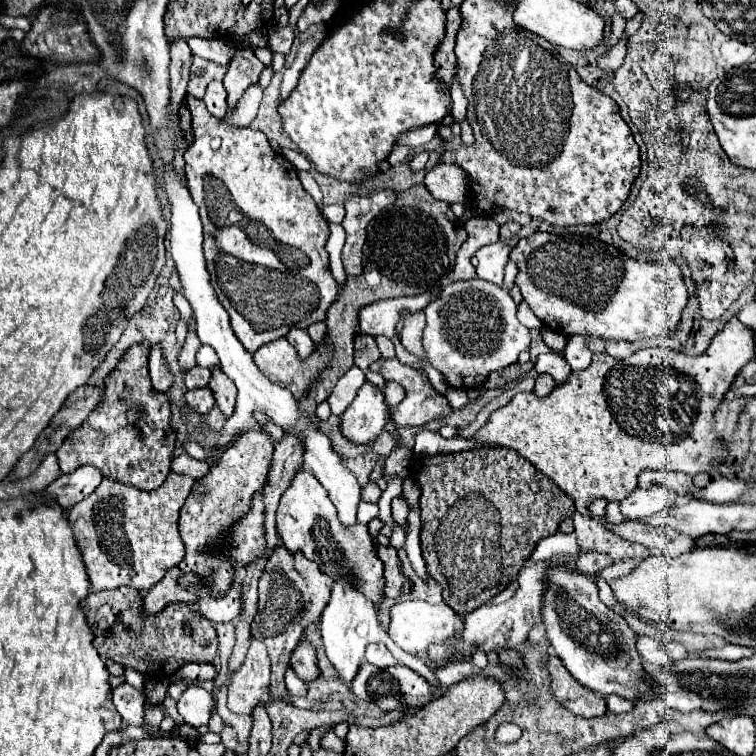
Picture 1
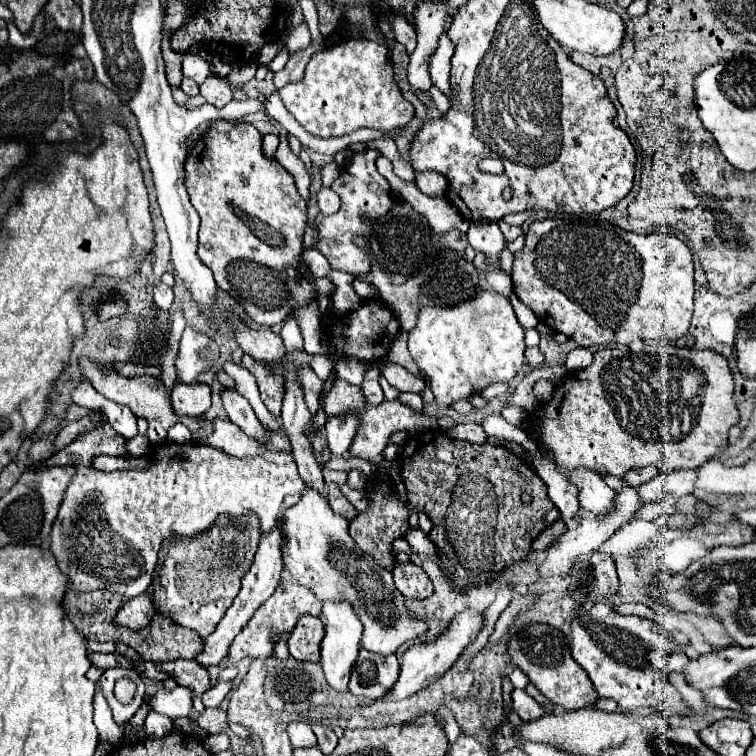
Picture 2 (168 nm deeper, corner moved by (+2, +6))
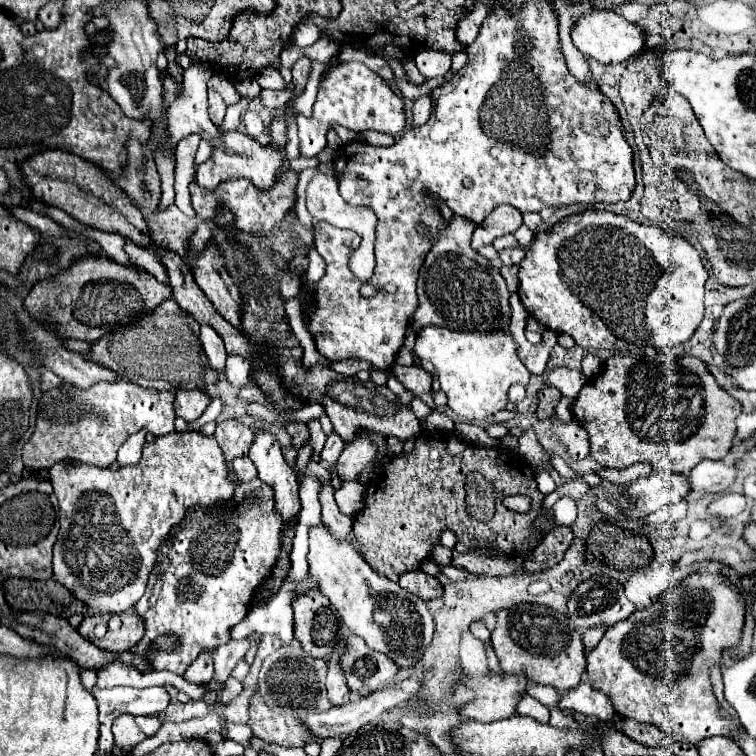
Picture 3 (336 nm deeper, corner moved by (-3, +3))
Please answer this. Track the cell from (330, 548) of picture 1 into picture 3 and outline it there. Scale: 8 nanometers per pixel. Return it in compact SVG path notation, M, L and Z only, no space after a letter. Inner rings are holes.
M321 524L311 528L311 532L309 532L309 556L307 558L309 558L309 574L319 580L319 590L331 600L331 606L339 612L339 618L353 634L361 636L369 648L393 658L399 668L413 668L421 660L425 648L431 644L433 628L435 628L433 618L421 598L403 590L399 584L391 582L389 578L377 574L361 558L361 554L355 550L355 546L351 542L337 542L327 532L327 528Z

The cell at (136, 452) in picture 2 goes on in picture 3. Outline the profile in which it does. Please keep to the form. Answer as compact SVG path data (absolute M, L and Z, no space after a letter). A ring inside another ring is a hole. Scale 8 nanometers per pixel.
M127 380L97 382L87 390L69 382L47 390L39 398L35 432L23 446L23 464L31 470L51 468L59 460L79 460L99 468L109 468L119 446L135 432L147 430L155 436L175 432L175 392L153 392Z

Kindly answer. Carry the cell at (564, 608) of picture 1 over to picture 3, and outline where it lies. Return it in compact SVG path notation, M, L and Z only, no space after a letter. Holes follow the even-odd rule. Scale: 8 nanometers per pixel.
M721 560L703 562L679 586L665 590L655 600L655 604L643 610L635 610L633 616L629 616L627 620L621 620L615 626L607 628L599 646L591 654L587 654L587 678L593 688L605 692L605 696L613 700L615 712L619 716L653 724L675 742L699 744L703 738L717 734L737 740L743 728L733 718L721 716L709 678L711 666L719 666L727 650L733 650L741 644L743 622L743 592L729 578L727 566Z

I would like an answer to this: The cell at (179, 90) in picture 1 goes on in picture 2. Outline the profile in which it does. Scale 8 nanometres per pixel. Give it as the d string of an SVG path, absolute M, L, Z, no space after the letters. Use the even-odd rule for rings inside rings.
M184 51L184 61L182 61L182 73L184 77L192 77L196 83L202 83L208 75L210 75L210 69L208 69L208 63L206 59L190 53L190 51Z

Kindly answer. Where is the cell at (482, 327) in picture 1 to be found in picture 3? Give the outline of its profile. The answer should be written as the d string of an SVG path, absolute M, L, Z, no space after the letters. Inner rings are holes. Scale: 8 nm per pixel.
M427 326L417 334L415 354L433 362L439 374L441 390L449 398L449 408L463 420L491 420L495 412L507 406L507 390L513 384L529 384L531 378L529 370L517 358L513 338L507 332L473 334Z

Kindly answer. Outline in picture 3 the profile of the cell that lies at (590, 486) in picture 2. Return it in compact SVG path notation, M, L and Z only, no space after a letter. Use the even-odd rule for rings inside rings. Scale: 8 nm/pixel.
M583 478L581 480L565 480L565 484L557 492L561 494L561 498L569 496L569 498L573 498L577 502L577 500L583 500L583 498L589 496L591 486L587 486L587 482Z

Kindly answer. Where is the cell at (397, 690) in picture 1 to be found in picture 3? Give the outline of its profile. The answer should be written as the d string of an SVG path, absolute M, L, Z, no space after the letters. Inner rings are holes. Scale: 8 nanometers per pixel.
M351 634L345 638L341 654L341 670L345 674L347 686L359 696L369 696L377 688L385 686L397 674L397 666L391 658L381 652L373 652L367 644Z

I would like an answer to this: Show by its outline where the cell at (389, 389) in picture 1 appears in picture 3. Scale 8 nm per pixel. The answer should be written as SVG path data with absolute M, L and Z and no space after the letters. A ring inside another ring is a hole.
M413 364L413 366L393 366L391 372L395 374L397 380L403 382L403 386L407 390L411 390L413 394L421 394L421 392L431 392L431 374L425 372L421 366Z

